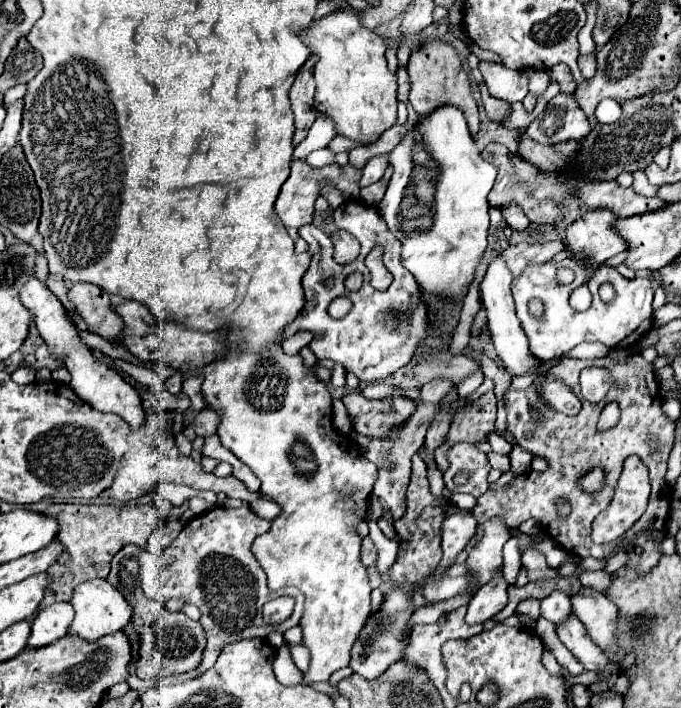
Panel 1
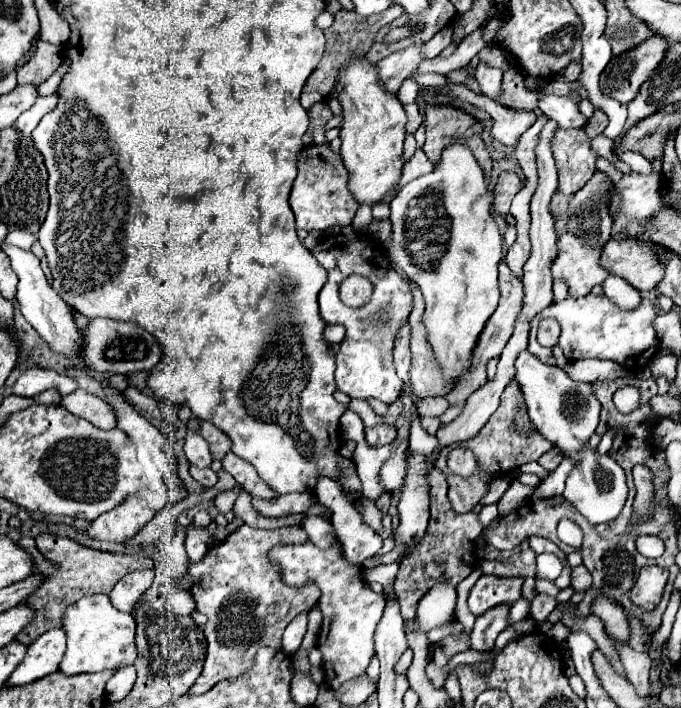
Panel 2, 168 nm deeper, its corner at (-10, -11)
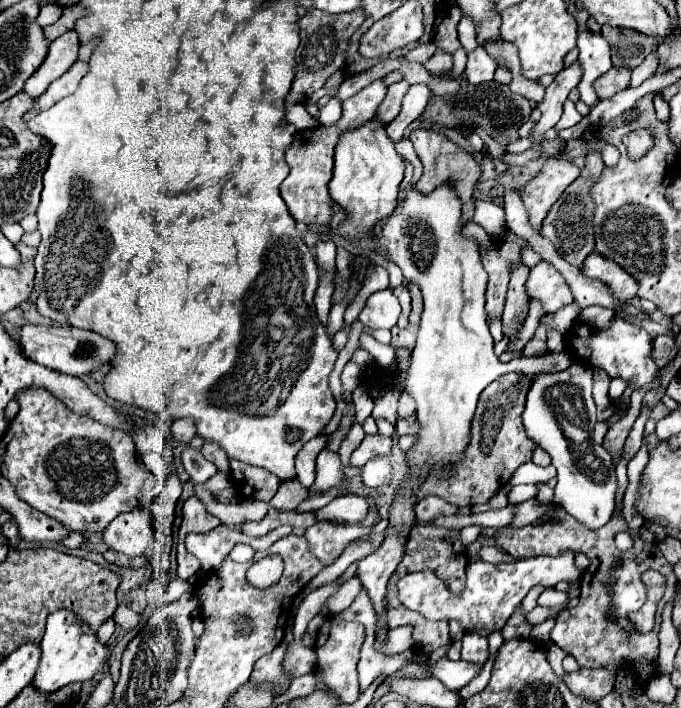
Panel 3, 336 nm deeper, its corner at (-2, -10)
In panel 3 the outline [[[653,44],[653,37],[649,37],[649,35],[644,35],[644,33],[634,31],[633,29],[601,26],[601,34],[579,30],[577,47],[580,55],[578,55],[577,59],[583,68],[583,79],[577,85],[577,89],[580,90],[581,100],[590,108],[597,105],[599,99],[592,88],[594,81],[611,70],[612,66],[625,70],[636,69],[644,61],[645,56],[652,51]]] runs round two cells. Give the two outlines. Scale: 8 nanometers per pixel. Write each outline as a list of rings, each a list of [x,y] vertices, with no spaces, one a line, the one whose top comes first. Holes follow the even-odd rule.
[[[601,26],[601,35],[611,47],[611,61],[619,69],[632,70],[644,61],[653,48],[653,37],[640,31]]]
[[[579,30],[577,47],[580,54],[577,59],[583,68],[583,79],[577,89],[580,90],[581,100],[592,108],[599,103],[592,85],[613,66],[611,47],[601,34],[593,34],[587,30]]]

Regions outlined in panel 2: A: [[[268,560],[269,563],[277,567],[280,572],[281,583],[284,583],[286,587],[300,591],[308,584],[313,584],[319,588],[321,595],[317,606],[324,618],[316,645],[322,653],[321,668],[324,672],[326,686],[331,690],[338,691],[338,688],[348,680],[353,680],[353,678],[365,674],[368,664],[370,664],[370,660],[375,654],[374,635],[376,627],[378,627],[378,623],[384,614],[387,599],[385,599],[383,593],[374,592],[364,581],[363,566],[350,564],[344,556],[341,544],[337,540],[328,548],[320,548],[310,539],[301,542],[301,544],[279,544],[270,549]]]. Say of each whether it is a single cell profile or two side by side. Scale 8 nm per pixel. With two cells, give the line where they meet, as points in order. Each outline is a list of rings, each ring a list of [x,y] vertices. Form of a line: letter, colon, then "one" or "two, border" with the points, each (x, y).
A: one

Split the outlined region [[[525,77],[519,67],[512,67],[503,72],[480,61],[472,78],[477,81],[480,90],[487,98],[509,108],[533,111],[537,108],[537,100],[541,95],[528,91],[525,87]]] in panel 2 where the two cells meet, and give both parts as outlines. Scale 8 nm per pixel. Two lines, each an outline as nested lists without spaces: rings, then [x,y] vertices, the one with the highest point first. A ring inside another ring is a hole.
[[[479,62],[473,73],[473,79],[477,81],[483,95],[491,100],[498,101],[503,95],[503,71],[493,68],[484,62]]]
[[[512,67],[503,72],[503,95],[498,103],[509,108],[535,110],[537,100],[541,95],[537,92],[528,91],[525,87],[525,77],[519,67]]]

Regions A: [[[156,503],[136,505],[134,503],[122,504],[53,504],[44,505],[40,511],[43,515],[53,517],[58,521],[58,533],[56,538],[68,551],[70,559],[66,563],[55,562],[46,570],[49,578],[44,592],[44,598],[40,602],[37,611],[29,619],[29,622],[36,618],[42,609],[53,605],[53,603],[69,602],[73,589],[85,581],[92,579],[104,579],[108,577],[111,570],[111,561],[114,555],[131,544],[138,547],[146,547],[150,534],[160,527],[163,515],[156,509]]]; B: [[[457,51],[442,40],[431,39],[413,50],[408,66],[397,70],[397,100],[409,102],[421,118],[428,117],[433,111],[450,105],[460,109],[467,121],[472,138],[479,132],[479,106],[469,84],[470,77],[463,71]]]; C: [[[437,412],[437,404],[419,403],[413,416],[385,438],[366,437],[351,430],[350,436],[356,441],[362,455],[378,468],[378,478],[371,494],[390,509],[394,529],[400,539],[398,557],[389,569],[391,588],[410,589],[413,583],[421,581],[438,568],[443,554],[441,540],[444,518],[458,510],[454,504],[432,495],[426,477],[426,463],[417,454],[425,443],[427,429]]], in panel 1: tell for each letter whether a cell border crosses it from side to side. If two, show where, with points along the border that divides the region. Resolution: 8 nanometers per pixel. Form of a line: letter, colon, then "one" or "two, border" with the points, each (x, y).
A: one
B: two, border (406, 67), (410, 86), (408, 91), (409, 99)
C: two, border (416, 454), (410, 459), (410, 478), (405, 492), (405, 512), (394, 522)

